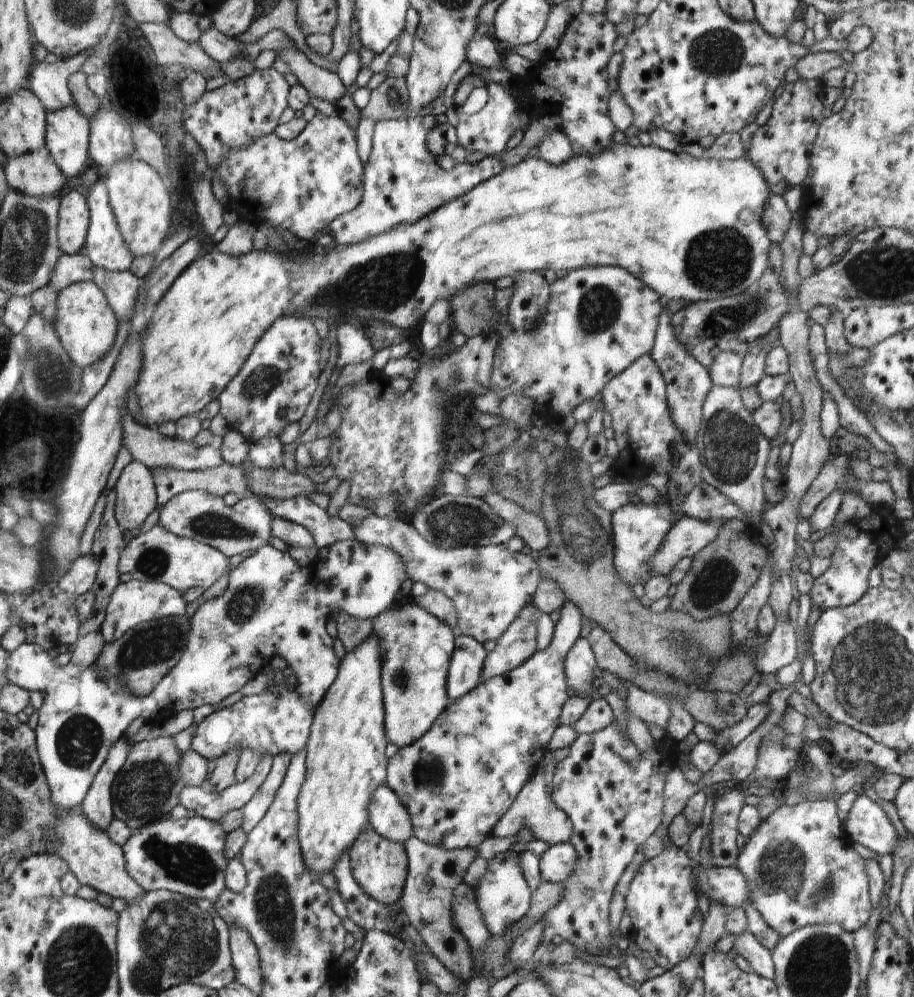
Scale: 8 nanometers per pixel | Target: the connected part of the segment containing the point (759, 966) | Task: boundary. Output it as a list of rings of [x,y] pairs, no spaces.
[[[748,929],[734,937],[733,948],[742,958],[746,958],[746,962],[750,964],[750,972],[767,979],[773,978],[774,965],[771,952],[756,940]]]

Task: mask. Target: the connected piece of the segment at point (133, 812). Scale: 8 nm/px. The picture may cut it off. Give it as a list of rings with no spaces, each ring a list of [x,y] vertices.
[[[172,737],[143,738],[134,742],[118,779],[111,786],[115,818],[136,832],[150,820],[168,817],[170,810],[179,804],[179,791],[184,785],[179,781],[180,762],[182,752],[176,748]]]

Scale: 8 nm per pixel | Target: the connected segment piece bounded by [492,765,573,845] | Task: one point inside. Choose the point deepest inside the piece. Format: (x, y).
(532, 807)

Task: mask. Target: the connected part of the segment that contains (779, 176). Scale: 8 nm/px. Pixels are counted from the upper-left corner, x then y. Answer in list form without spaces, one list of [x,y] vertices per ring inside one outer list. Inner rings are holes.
[[[799,78],[792,84],[786,83],[784,88],[782,94],[775,98],[770,118],[758,127],[745,149],[746,158],[759,168],[769,190],[777,195],[782,195],[796,184],[804,186],[813,142],[816,141],[820,124],[824,120],[822,102],[818,96],[818,79]]]

